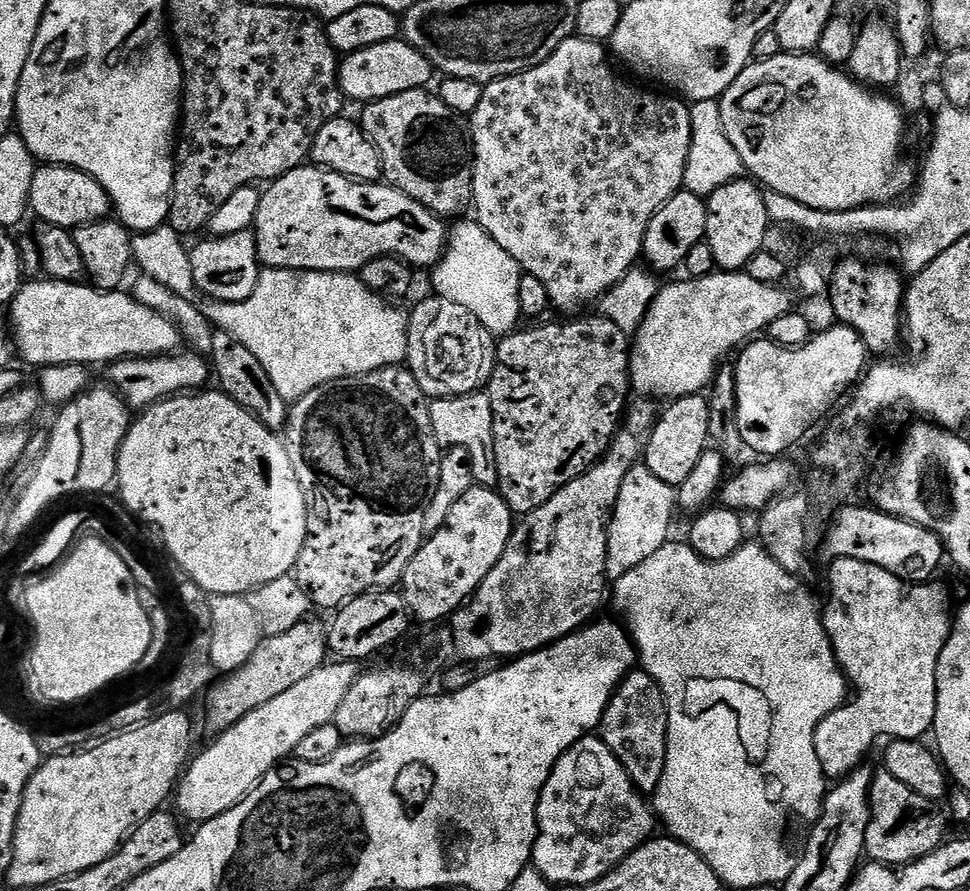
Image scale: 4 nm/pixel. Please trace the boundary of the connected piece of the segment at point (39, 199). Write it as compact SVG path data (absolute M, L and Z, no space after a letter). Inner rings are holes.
M63 166L37 167L28 202L31 215L36 215L37 221L69 230L105 219L113 211L112 199L93 176L80 172L77 168Z

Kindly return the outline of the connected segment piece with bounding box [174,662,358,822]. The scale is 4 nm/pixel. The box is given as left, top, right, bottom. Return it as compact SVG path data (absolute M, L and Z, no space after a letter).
M325 663L323 668L314 670L310 678L302 678L302 682L278 694L278 698L270 698L270 702L250 710L250 714L243 716L234 726L219 733L205 752L197 751L191 757L179 781L174 796L174 804L176 800L180 807L179 815L185 821L203 822L218 818L218 814L238 806L238 802L245 800L259 786L262 778L266 778L270 769L295 753L298 742L314 734L314 730L335 721L338 706L342 706L342 700L357 675L355 663Z

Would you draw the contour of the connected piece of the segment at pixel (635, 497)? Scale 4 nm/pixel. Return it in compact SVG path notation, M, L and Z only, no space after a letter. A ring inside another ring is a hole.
M643 462L635 464L622 478L622 486L618 490L618 502L612 512L612 522L608 527L608 553L606 554L606 570L609 581L615 582L622 578L628 570L641 565L646 558L657 553L663 544L670 540L672 532L672 515L678 512L678 492L675 487L662 478L654 478L654 473Z

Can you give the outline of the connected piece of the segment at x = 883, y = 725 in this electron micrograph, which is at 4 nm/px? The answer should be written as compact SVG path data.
M838 558L829 563L828 568L828 605L825 603L822 608L822 619L824 628L836 651L836 660L840 663L840 670L850 681L854 689L854 695L843 706L835 708L828 717L818 726L814 734L814 750L818 753L818 762L822 765L825 781L835 782L849 776L853 770L865 763L864 755L875 746L876 740L888 736L889 741L894 740L918 740L923 741L924 735L932 732L932 723L936 717L936 667L938 658L946 646L946 642L952 633L952 621L954 619L954 603L952 596L937 582L926 584L910 584L907 580L890 574L890 570L882 570L882 566L874 566L870 562L862 562L858 558Z

